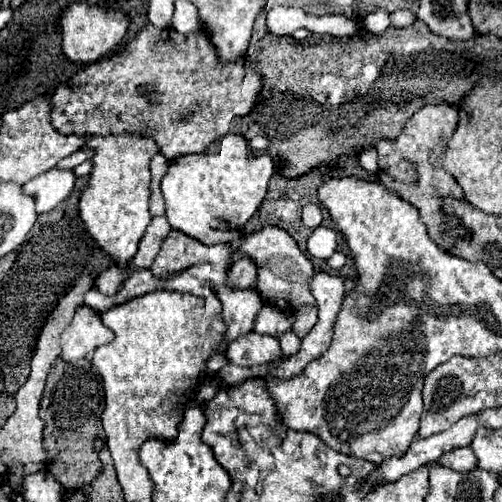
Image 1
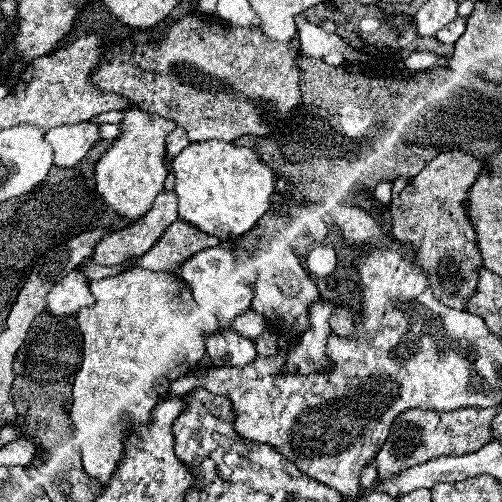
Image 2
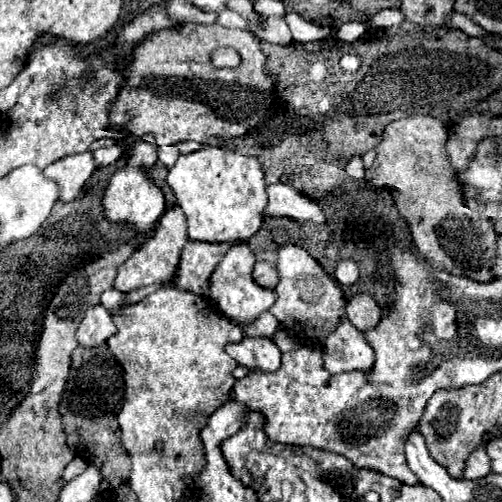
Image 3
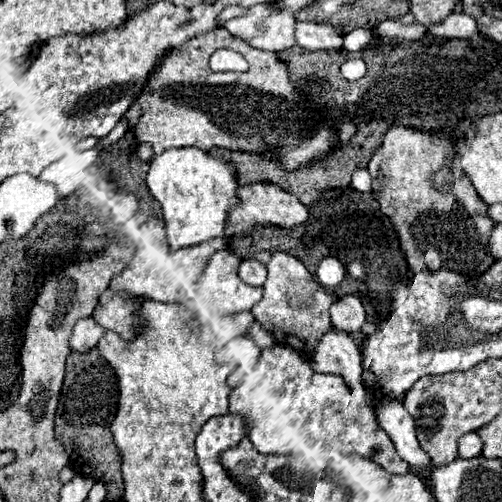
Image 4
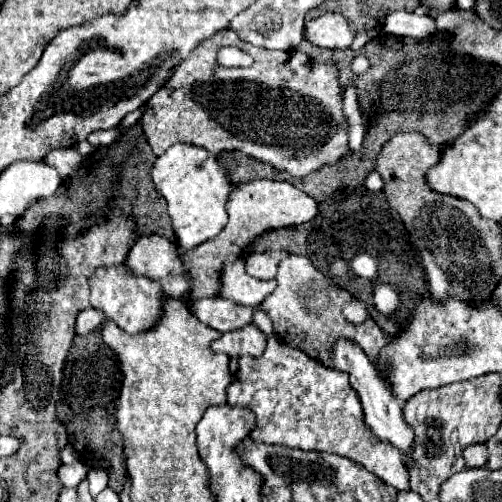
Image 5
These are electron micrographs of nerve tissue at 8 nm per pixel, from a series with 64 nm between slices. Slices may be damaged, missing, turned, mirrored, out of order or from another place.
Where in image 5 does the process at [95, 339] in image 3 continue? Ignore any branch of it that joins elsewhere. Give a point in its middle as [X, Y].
[88, 320]

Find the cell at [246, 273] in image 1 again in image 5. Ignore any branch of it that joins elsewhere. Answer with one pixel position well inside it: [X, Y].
[260, 266]

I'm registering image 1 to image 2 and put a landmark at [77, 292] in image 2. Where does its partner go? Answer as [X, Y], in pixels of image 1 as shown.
[90, 330]

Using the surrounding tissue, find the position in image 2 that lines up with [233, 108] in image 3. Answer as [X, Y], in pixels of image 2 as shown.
[268, 116]

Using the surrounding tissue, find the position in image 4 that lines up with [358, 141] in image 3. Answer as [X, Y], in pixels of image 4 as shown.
[362, 147]

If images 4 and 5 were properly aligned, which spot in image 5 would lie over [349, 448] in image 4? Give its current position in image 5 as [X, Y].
[353, 459]

